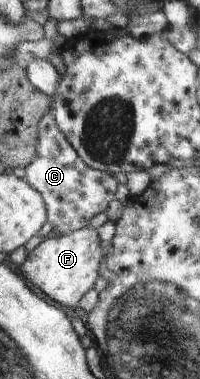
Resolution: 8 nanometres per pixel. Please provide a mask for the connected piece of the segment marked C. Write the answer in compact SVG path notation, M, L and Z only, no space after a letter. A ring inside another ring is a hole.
M51 109L43 115L38 123L36 156L25 168L25 179L44 199L47 210L47 221L52 225L54 234L68 234L89 226L91 218L97 213L105 212L109 203L115 198L118 181L111 174L89 167L79 154L71 147L64 133L57 127Z

